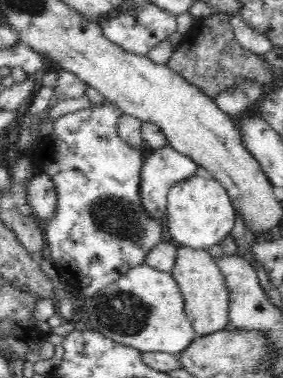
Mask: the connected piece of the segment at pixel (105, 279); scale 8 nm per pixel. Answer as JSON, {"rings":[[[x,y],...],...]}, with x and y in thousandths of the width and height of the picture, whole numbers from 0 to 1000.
{"rings":[[[367,270],[360,280],[318,280],[304,291],[283,291],[283,296],[261,296],[261,302],[233,302],[233,307],[212,307],[198,323],[191,323],[191,349],[184,360],[155,365],[148,376],[127,376],[113,392],[106,392],[106,407],[99,418],[113,423],[113,439],[127,439],[141,455],[170,460],[184,487],[191,487],[191,503],[198,503],[198,561],[184,566],[184,577],[163,577],[148,582],[148,603],[155,603],[155,624],[163,624],[163,656],[177,661],[177,683],[184,683],[184,698],[191,709],[205,714],[205,730],[219,730],[254,762],[276,762],[276,772],[297,783],[297,788],[325,788],[332,778],[346,778],[360,762],[375,762],[382,751],[410,746],[431,725],[445,725],[459,709],[473,704],[502,704],[509,688],[516,688],[516,672],[530,672],[530,661],[565,646],[565,640],[587,640],[587,608],[580,608],[580,587],[572,582],[544,582],[516,566],[516,556],[502,550],[495,540],[495,476],[502,476],[502,402],[481,397],[481,392],[459,392],[452,376],[438,376],[424,365],[424,349],[417,349],[417,317],[438,296],[403,280],[396,270]]]}

